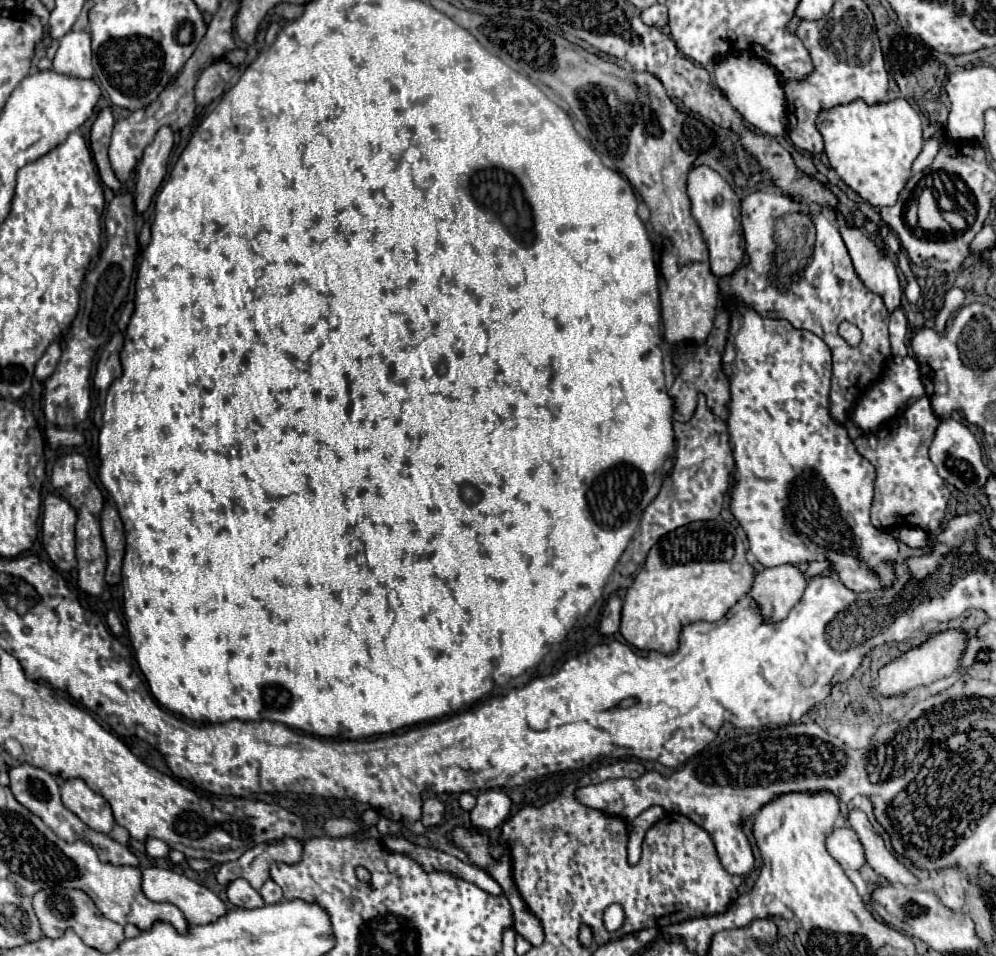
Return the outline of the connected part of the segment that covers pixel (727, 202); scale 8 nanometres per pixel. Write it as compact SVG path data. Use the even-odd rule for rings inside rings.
M701 165L701 167L693 167L687 179L687 195L691 199L691 213L695 217L695 221L701 227L703 239L709 247L709 255L711 255L711 271L717 277L723 275L731 275L731 271L735 271L735 267L741 265L743 261L743 247L741 247L741 203L735 195L735 191L731 189L731 185L713 169Z

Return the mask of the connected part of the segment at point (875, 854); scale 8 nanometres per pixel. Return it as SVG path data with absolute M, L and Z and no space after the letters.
M857 809L849 811L849 825L859 835L865 847L867 863L875 869L877 875L881 875L889 883L901 883L905 887L915 887L919 883L919 879L891 851L887 851L883 837L873 829L873 825L869 823L863 811L857 811Z

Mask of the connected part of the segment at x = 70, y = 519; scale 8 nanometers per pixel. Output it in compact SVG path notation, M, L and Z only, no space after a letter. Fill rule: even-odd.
M47 495L43 501L41 538L51 561L69 571L77 565L75 561L75 509L57 495Z

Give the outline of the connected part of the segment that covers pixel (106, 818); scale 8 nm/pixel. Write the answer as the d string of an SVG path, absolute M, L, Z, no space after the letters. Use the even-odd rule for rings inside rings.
M69 779L61 787L63 805L73 811L93 831L109 835L115 819L109 803L95 791L91 791L81 779Z

